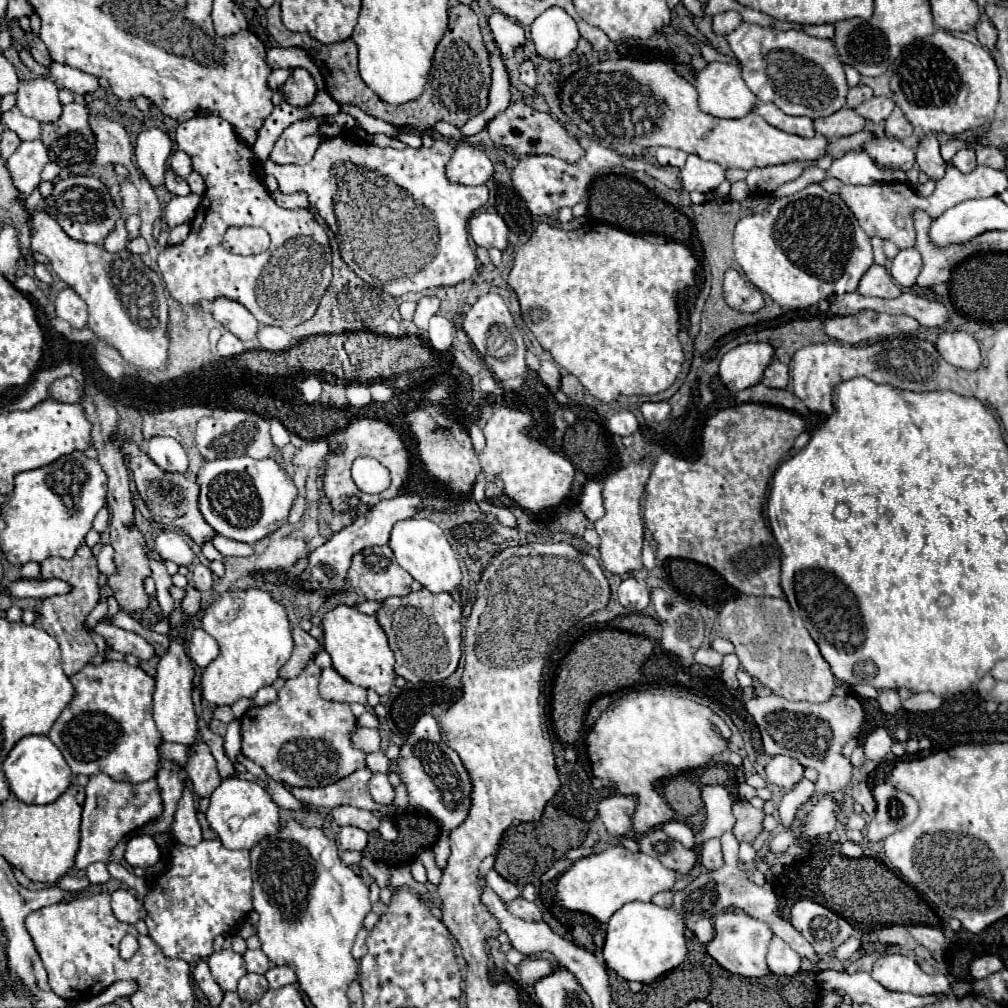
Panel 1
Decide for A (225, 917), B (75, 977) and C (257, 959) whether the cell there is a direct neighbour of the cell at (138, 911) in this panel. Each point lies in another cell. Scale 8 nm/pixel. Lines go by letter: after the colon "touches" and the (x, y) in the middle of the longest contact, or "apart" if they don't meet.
A: touches (145, 908)
B: touches (115, 915)
C: apart

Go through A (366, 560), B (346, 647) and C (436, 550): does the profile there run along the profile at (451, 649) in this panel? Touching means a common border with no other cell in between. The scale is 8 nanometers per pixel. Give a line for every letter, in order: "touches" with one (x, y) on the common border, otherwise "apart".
A: touches (397, 596)
B: touches (387, 644)
C: touches (438, 592)

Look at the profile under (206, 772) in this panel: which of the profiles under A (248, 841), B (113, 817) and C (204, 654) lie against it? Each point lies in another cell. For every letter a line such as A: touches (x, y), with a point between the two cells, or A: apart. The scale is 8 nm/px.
A: touches (216, 788)
B: apart
C: apart

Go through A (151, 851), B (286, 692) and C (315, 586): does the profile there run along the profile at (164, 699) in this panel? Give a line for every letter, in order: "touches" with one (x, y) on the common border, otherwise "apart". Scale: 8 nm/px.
A: apart
B: apart
C: apart

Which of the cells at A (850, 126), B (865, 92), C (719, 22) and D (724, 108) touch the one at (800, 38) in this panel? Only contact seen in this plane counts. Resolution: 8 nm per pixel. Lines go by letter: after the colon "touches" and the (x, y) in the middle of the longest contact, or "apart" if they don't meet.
A: touches (829, 114)
B: touches (846, 96)
C: touches (733, 30)
D: touches (747, 85)

